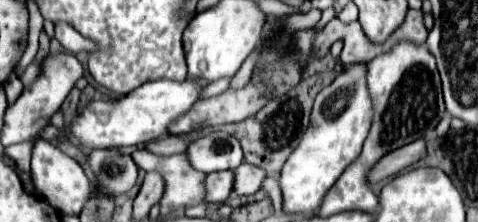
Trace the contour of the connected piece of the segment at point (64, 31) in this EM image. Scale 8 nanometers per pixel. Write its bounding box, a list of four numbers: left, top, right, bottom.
[54,22,92,52]

